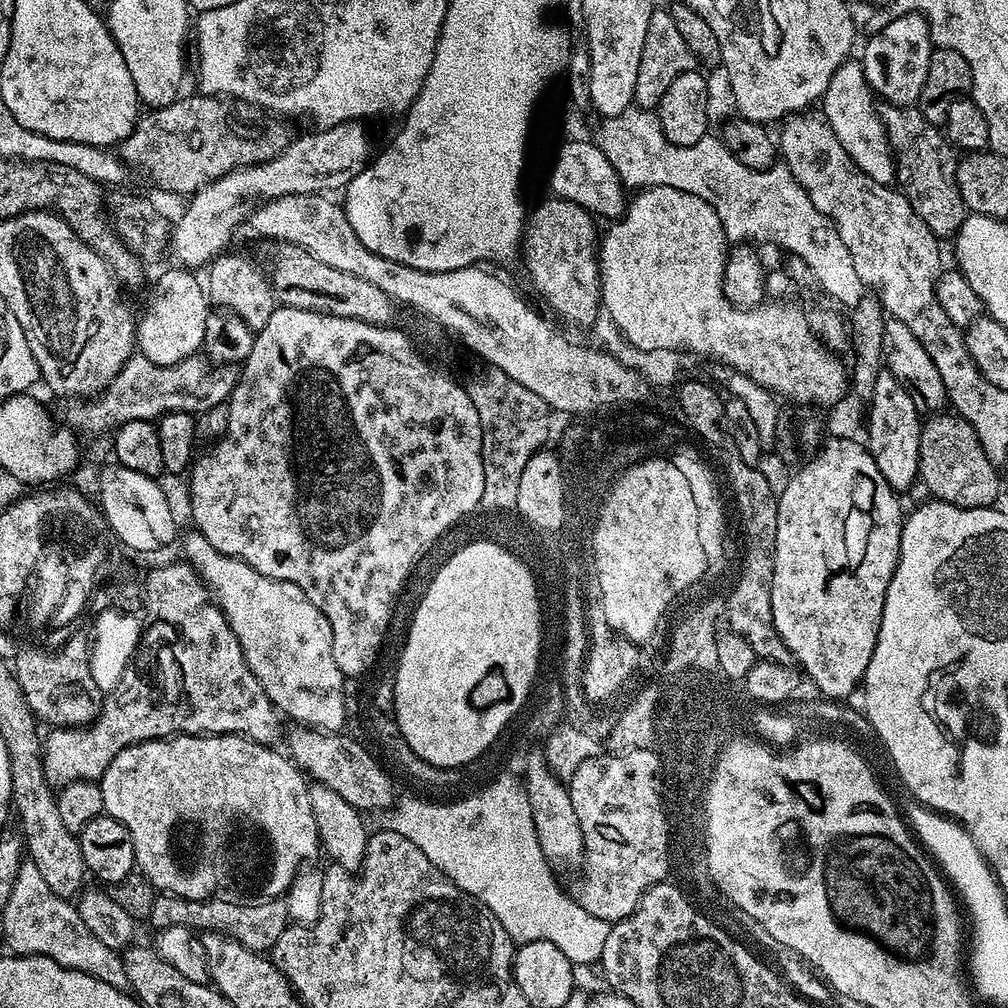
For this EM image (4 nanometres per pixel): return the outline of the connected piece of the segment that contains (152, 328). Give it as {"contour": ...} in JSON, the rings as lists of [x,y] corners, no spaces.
{"contour":[[[183,266],[175,267],[166,269],[157,278],[152,297],[144,313],[136,320],[136,348],[139,355],[158,366],[170,367],[201,351],[206,334],[206,318],[210,311],[205,285],[196,281],[197,273]]]}

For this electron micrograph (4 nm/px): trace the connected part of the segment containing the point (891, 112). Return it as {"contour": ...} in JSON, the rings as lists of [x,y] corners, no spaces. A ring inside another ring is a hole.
{"contour":[[[880,102],[876,109],[886,126],[888,141],[896,158],[896,180],[910,206],[937,238],[955,237],[964,225],[966,209],[958,190],[958,156],[953,145],[937,125],[931,124],[921,114],[919,107]]]}

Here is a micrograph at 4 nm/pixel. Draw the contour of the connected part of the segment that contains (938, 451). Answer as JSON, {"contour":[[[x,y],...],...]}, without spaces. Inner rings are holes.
{"contour":[[[932,414],[923,421],[920,430],[920,475],[919,483],[924,483],[929,497],[953,504],[959,508],[991,508],[1000,496],[1000,476],[997,465],[986,458],[986,450],[982,450],[982,442],[970,422],[955,414]]]}

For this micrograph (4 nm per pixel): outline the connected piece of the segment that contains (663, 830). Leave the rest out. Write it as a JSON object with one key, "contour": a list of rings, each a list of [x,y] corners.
{"contour":[[[629,748],[611,755],[582,762],[566,785],[584,839],[580,905],[594,918],[615,922],[635,910],[646,890],[669,879],[670,813],[662,791],[658,751]]]}

